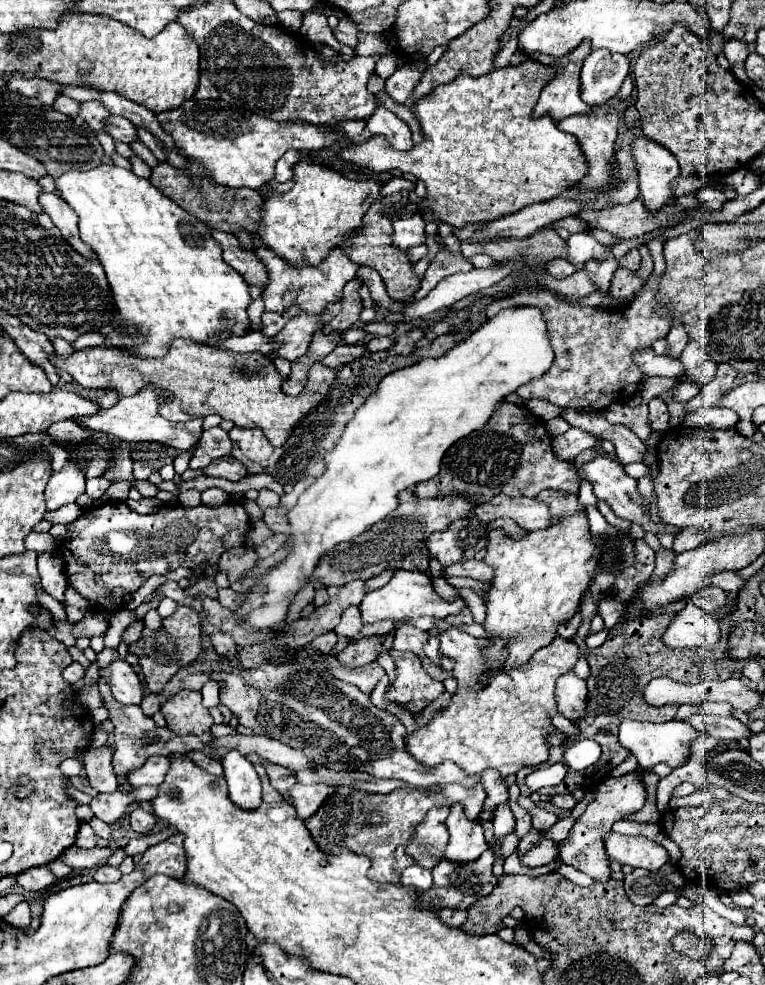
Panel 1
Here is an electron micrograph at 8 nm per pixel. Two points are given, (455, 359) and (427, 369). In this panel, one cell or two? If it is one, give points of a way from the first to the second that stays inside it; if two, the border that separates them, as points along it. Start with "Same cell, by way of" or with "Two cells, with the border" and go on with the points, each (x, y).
Same cell, by way of (441, 369)

